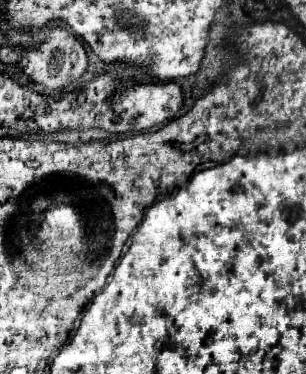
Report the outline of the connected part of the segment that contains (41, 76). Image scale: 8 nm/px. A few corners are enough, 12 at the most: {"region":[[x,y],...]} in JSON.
{"region":[[52,25],[22,65],[32,81],[62,89],[84,73],[84,45]]}

